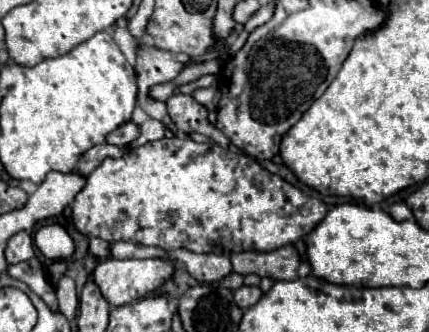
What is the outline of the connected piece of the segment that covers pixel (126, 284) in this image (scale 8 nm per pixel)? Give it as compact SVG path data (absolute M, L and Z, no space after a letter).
M105 259L101 261L93 271L93 281L99 287L103 299L111 307L127 305L135 299L145 297L153 289L157 289L163 281L167 281L173 275L173 265L163 263L163 259Z

